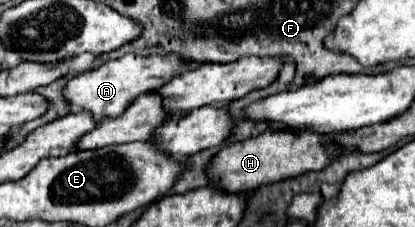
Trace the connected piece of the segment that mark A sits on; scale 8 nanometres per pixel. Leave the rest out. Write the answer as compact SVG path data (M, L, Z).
M126 54L118 60L108 60L108 62L100 64L94 70L88 70L88 72L82 72L82 74L74 76L64 86L62 96L74 110L78 108L78 110L90 112L94 122L100 124L102 118L110 118L110 116L114 118L116 114L122 114L138 94L158 90L160 86L170 82L170 78L174 78L182 72L184 72L184 62L176 56L172 56L172 54L166 56L166 58Z

